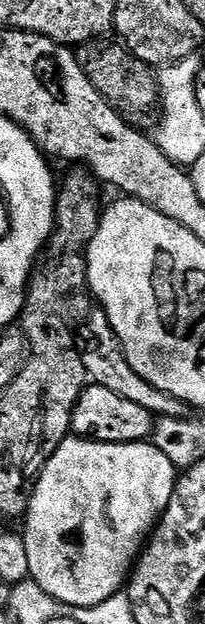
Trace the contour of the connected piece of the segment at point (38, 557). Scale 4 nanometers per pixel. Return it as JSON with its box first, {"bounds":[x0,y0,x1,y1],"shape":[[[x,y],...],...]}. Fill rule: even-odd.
{"bounds":[22,436,177,606],"shape":[[[75,436],[65,438],[36,481],[28,513],[22,522],[31,581],[66,605],[97,606],[121,593],[146,539],[170,504],[177,477],[176,465],[151,441],[118,444]]]}

